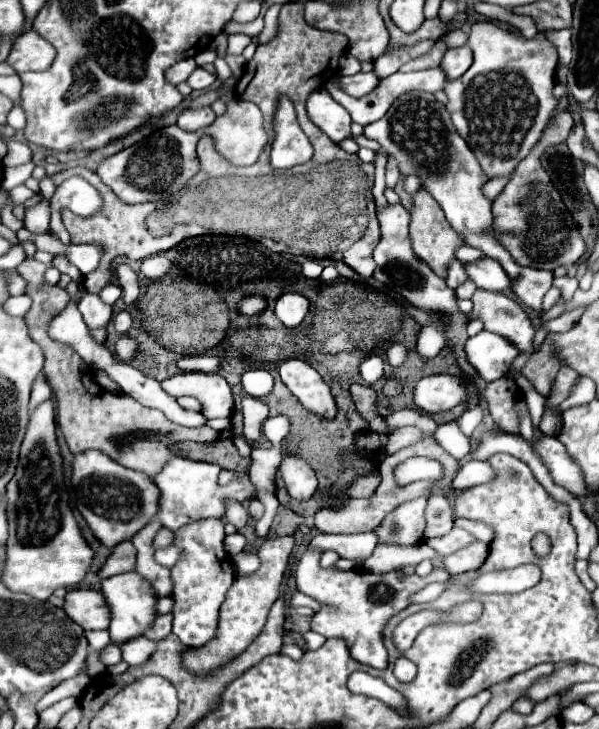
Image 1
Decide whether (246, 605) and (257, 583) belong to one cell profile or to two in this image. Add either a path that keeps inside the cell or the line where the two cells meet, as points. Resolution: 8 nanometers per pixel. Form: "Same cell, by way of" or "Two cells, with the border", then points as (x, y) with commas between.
Same cell, by way of (252, 594)

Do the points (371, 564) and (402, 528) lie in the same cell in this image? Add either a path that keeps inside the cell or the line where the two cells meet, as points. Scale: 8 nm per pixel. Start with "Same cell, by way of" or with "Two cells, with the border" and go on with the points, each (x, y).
Two cells, with the border (379, 543), (396, 543), (400, 545), (410, 545), (420, 543), (422, 542), (422, 540), (424, 540)

